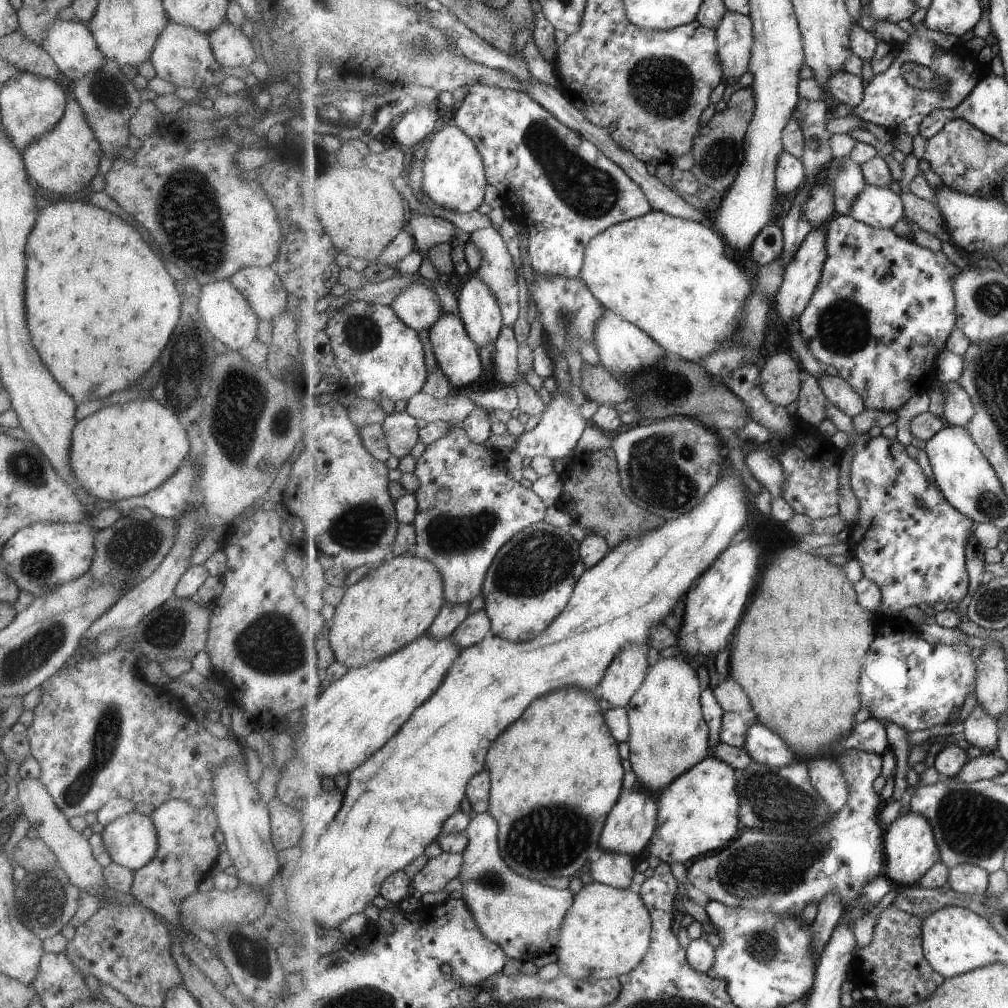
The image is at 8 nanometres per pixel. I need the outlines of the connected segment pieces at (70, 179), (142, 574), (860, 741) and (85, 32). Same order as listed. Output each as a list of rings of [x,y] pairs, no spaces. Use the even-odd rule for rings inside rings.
[[[67,100],[59,122],[49,132],[29,143],[20,155],[26,173],[35,180],[37,186],[69,197],[77,190],[89,188],[91,179],[97,174],[101,154],[99,143],[79,103]]]
[[[157,515],[151,520],[139,522],[125,517],[119,517],[113,524],[97,530],[94,533],[94,557],[88,573],[100,585],[112,585],[116,589],[127,591],[133,584],[145,580],[159,566],[162,558],[172,545],[175,534],[175,523],[171,519]],[[127,542],[127,552],[125,552]]]
[[[870,717],[862,723],[856,724],[851,730],[850,735],[844,735],[837,740],[833,753],[839,754],[848,750],[867,751],[882,755],[889,749],[887,742],[886,724],[875,717]]]
[[[55,19],[54,23],[47,29],[46,37],[40,47],[53,59],[58,72],[72,82],[86,74],[99,71],[104,66],[106,59],[97,48],[87,24],[79,20],[73,22]]]

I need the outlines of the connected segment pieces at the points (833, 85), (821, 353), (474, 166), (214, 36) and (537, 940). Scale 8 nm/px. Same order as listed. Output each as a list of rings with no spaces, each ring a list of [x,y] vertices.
[[[840,71],[825,84],[825,88],[833,97],[841,103],[851,106],[853,110],[860,105],[864,98],[864,84],[865,81],[860,76],[855,76],[847,71]]]
[[[838,215],[837,218],[830,222],[826,235],[828,257],[824,262],[824,272],[812,301],[809,302],[808,308],[804,310],[804,314],[800,318],[799,330],[803,338],[808,342],[815,358],[826,365],[833,366],[838,371],[838,374],[863,397],[866,408],[885,412],[898,412],[913,396],[928,393],[939,382],[939,370],[936,361],[939,360],[940,354],[946,349],[949,337],[956,327],[958,320],[954,276],[961,269],[961,266],[963,267],[964,265],[950,251],[936,253],[932,250],[927,250],[918,242],[915,242],[914,239],[911,239],[909,242],[905,238],[897,236],[892,229],[875,228],[863,221],[858,221],[851,215]]]
[[[460,126],[443,127],[435,135],[429,145],[423,170],[423,193],[435,204],[456,213],[473,212],[483,204],[485,190],[490,185],[486,162],[476,142]]]
[[[226,20],[215,30],[207,34],[211,52],[215,60],[222,66],[241,66],[248,68],[259,56],[253,51],[251,41],[241,31]]]
[[[489,810],[479,813],[472,818],[471,824],[466,828],[469,835],[468,848],[464,850],[464,863],[459,878],[463,881],[463,897],[468,900],[468,905],[482,930],[490,941],[502,946],[509,958],[515,960],[534,961],[543,954],[557,951],[557,943],[561,938],[562,922],[566,914],[576,901],[576,894],[569,889],[558,890],[553,887],[543,886],[539,881],[534,881],[517,874],[505,862],[500,849],[500,822]]]

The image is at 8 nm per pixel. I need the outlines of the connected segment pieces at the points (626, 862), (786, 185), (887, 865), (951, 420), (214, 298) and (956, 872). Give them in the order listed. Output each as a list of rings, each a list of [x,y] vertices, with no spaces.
[[[603,851],[601,856],[590,864],[592,878],[600,883],[618,888],[628,889],[635,876],[638,859],[625,853]]]
[[[784,151],[778,163],[777,186],[780,195],[791,199],[805,184],[806,166],[802,159]]]
[[[909,811],[885,828],[884,836],[884,874],[897,888],[916,885],[942,860],[940,846],[937,844],[934,828],[925,816]]]
[[[960,382],[943,384],[944,393],[948,397],[944,418],[947,423],[964,427],[975,414],[974,402]]]
[[[227,280],[202,285],[198,296],[198,311],[206,329],[229,351],[238,351],[257,336],[258,318],[243,295]]]
[[[965,863],[950,869],[949,883],[960,893],[984,895],[989,888],[989,871]]]

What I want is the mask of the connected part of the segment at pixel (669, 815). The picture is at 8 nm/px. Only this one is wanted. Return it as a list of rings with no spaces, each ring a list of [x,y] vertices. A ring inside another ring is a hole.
[[[711,754],[673,781],[657,796],[657,828],[645,856],[653,855],[661,862],[681,862],[689,866],[695,860],[727,847],[742,831],[737,774],[739,772],[729,763]]]

